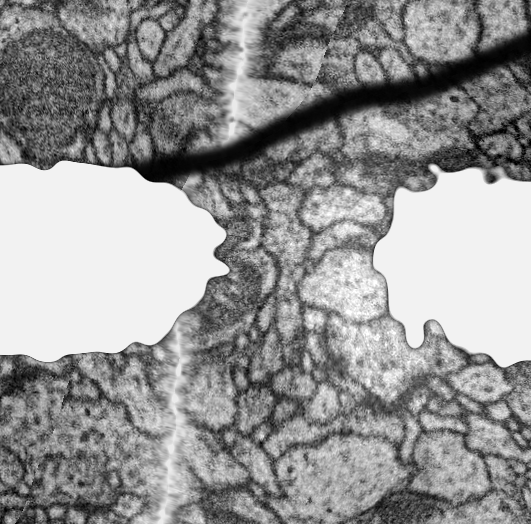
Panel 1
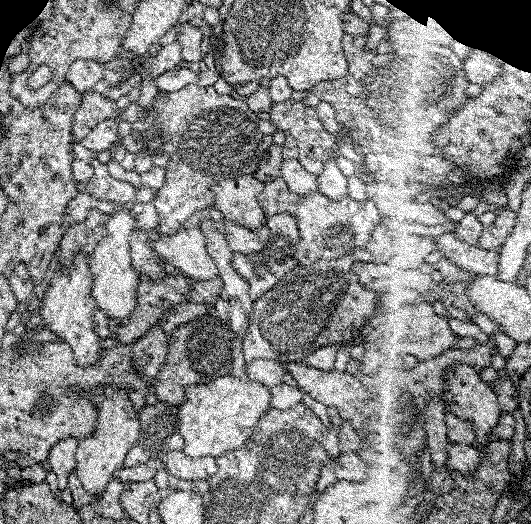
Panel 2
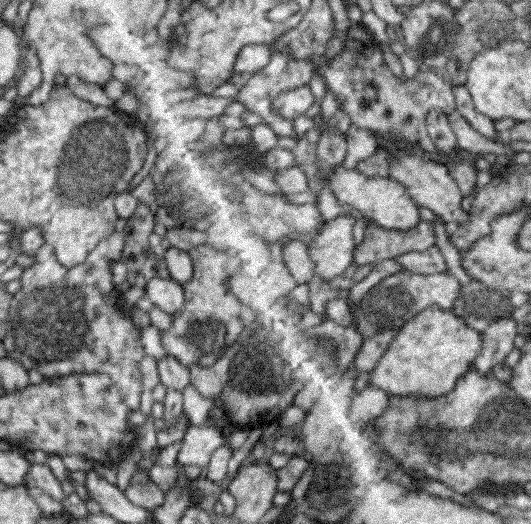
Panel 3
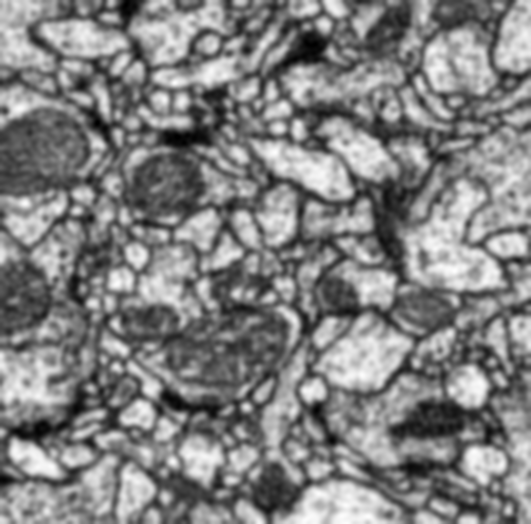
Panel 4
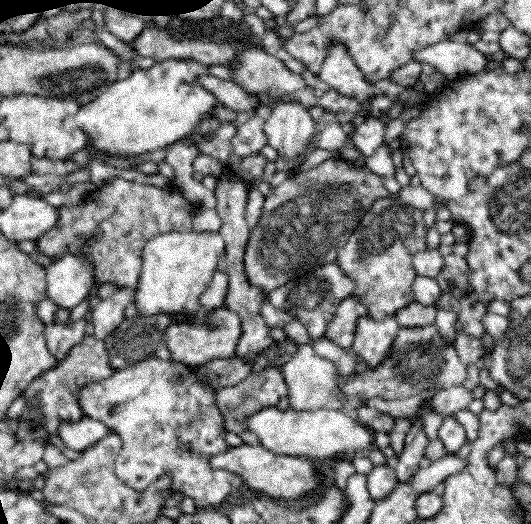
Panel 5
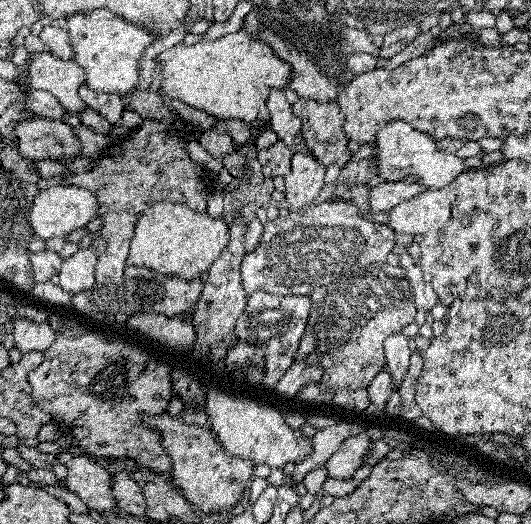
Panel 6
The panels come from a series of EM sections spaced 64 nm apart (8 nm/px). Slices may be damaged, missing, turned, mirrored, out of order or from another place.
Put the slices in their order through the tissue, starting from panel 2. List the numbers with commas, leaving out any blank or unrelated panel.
2, 3, 4, 5, 1, 6

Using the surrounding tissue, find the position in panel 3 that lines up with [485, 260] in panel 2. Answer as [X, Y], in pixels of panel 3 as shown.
[173, 512]

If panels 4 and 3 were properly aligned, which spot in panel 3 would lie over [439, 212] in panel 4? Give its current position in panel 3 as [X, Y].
[494, 224]

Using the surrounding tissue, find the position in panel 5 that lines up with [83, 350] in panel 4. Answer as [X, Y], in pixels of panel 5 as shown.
[436, 178]

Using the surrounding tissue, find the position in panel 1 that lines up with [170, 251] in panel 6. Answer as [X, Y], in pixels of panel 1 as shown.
[351, 273]

